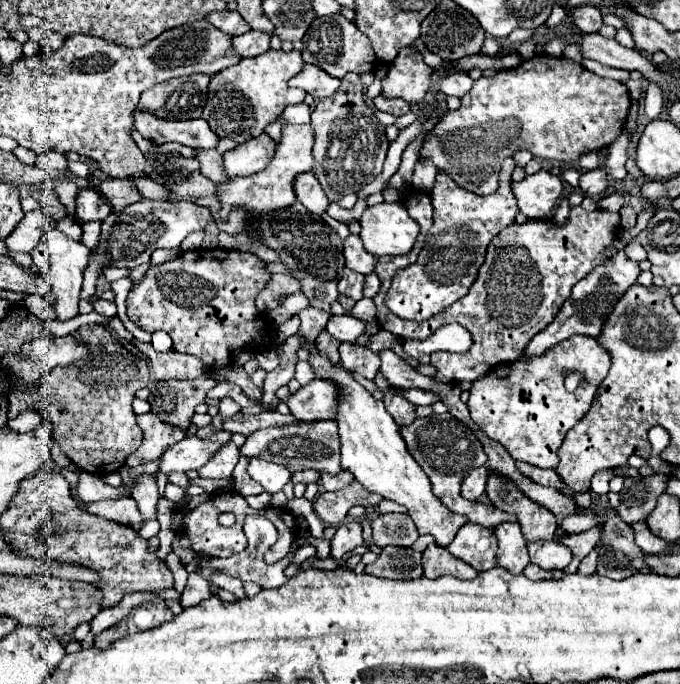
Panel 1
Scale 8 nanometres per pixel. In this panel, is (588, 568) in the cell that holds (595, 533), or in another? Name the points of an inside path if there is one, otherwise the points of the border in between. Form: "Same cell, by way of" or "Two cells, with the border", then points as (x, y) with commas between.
Two cells, with the border (577, 573), (577, 569), (580, 565), (580, 562), (590, 552), (593, 552), (594, 550)

